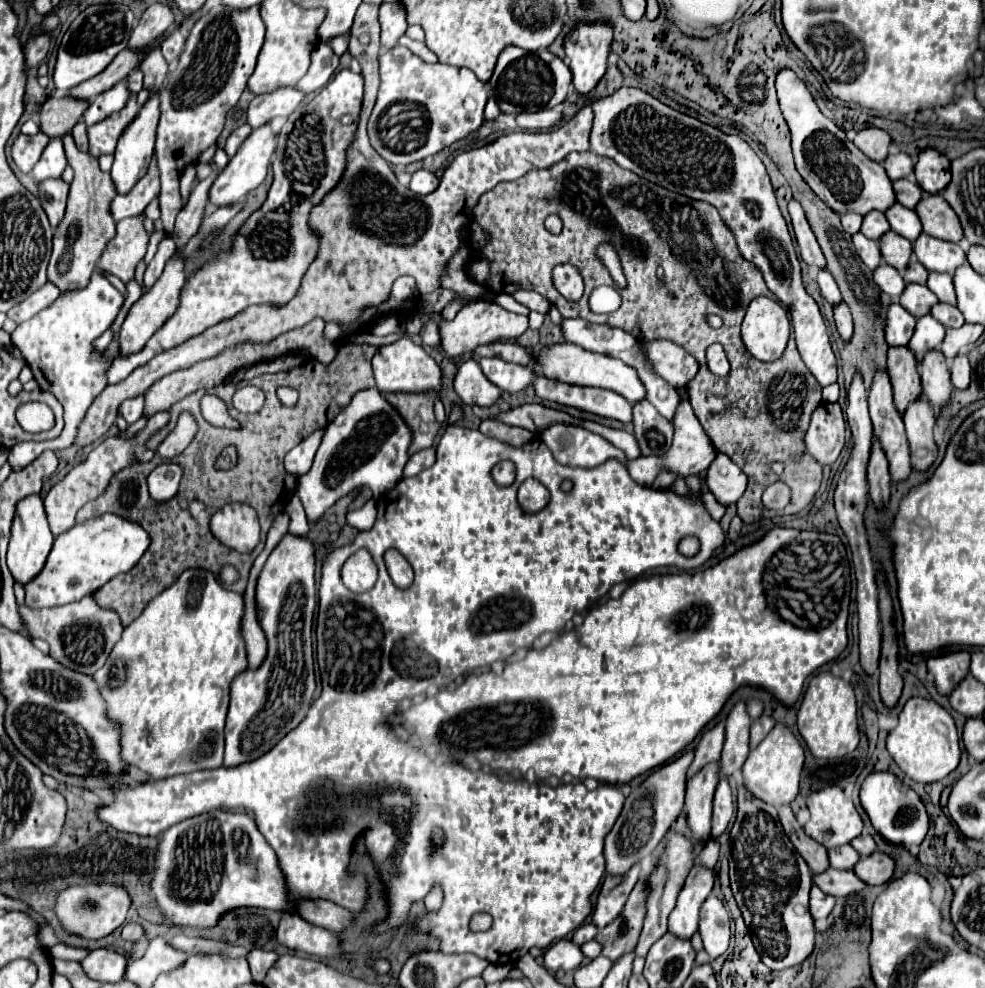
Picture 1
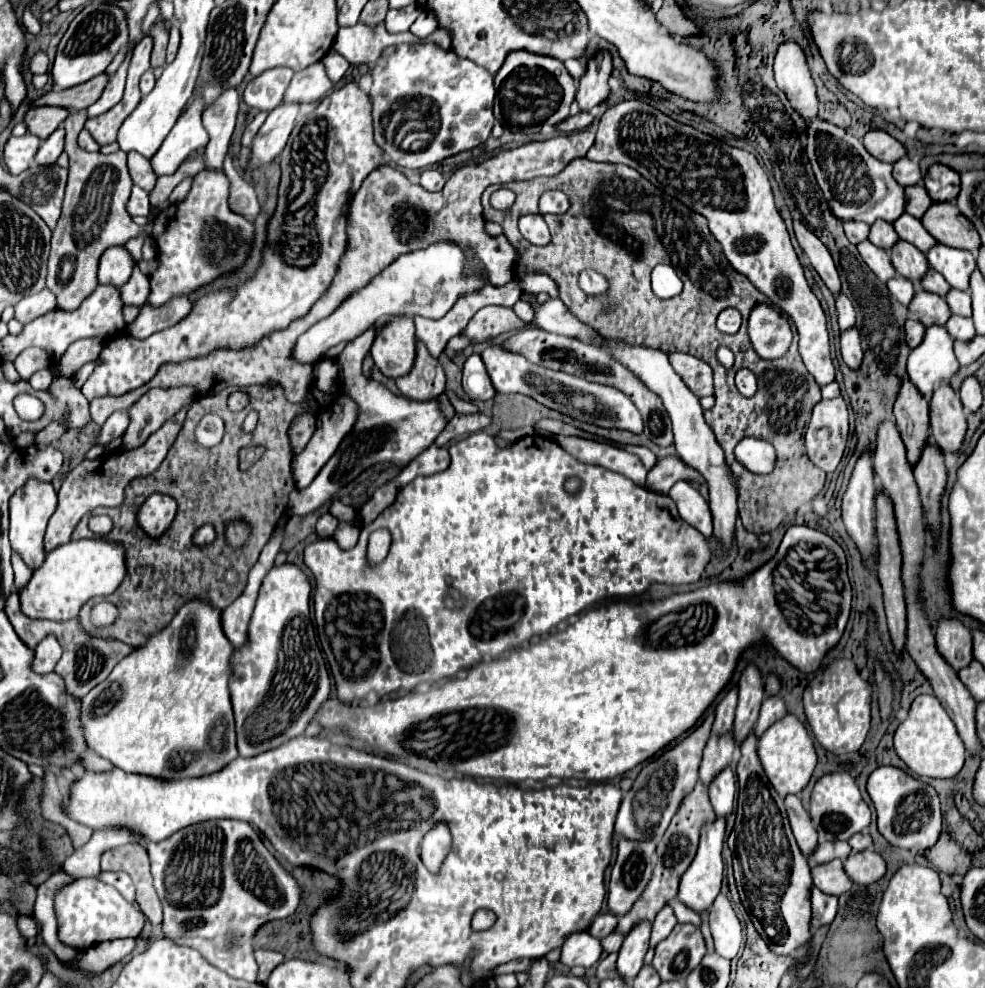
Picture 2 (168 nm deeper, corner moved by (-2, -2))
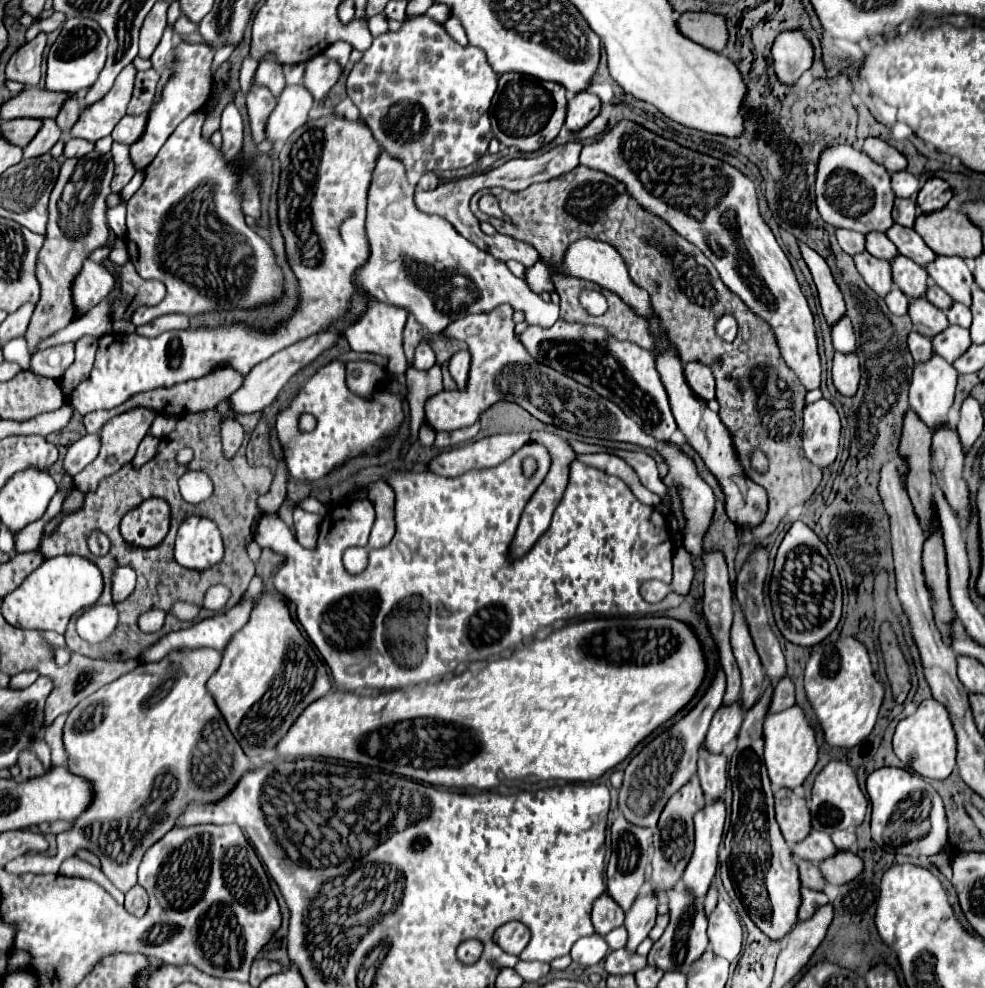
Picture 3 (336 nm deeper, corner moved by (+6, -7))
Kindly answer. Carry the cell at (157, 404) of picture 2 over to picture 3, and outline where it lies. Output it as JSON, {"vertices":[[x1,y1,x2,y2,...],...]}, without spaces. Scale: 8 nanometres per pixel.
{"vertices":[[133,409,133,411,127,411,127,413,119,415,119,417,113,417,109,423,105,423,103,429,101,429,101,433,99,433,99,437,101,437,99,455,97,455,97,459,95,459,91,465,85,467,85,471,81,471,79,475,73,477,75,487,77,487,79,491,83,491,83,493,95,491,97,485,99,485,99,481,101,481,105,475,117,473,125,463,133,461,135,451,137,451,141,439,149,433,149,427,151,427,153,419,155,419,153,413,141,411,141,409]]}

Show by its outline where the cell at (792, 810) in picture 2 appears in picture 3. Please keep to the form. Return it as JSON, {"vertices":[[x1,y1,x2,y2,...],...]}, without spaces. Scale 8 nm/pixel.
{"vertices":[[781,787,775,793,775,811,777,823,787,843,797,843,809,835,811,815,803,797,795,795,787,787]]}

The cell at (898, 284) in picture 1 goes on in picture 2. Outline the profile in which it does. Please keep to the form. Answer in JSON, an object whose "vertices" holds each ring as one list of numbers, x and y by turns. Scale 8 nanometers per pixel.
{"vertices":[[895,276,895,278,891,278,891,280,887,282,887,288,889,288,889,292,891,292,903,306,907,306,907,304,911,302,913,292,915,292,913,282,909,282,909,280,903,278,903,276]]}

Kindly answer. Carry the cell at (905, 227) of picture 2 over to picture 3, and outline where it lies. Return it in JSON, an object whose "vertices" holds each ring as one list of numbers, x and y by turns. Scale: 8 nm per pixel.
{"vertices":[[893,225,887,231,887,237,895,243,901,255,913,259,917,265,929,265,937,255,925,245,925,241,915,233,915,229,905,229,901,225]]}

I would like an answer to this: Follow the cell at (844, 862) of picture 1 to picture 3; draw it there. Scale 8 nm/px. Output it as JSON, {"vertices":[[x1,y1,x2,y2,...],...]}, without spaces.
{"vertices":[[813,831,807,839,793,845,793,855,799,859,807,859,811,863,821,863,829,855,835,855,835,845,827,833]]}

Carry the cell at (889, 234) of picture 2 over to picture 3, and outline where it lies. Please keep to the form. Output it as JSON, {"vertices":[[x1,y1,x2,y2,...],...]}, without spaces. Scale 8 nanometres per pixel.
{"vertices":[[869,233,867,235,867,251,877,257,877,259,885,259,885,261,893,261,899,251,897,247,889,241,889,237,885,233]]}

